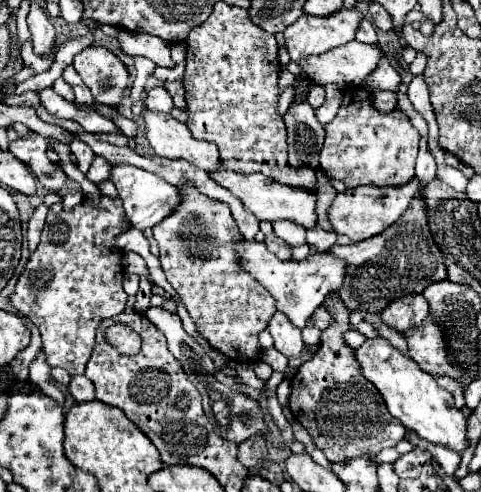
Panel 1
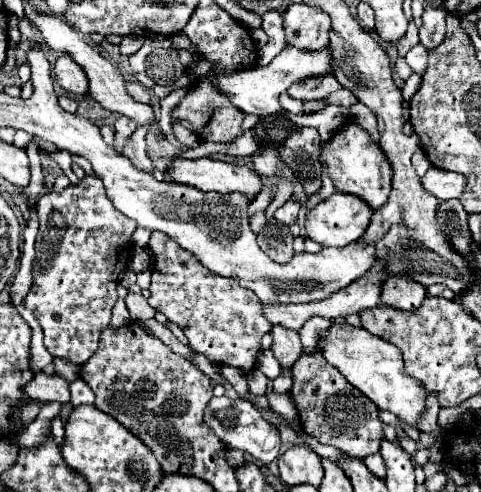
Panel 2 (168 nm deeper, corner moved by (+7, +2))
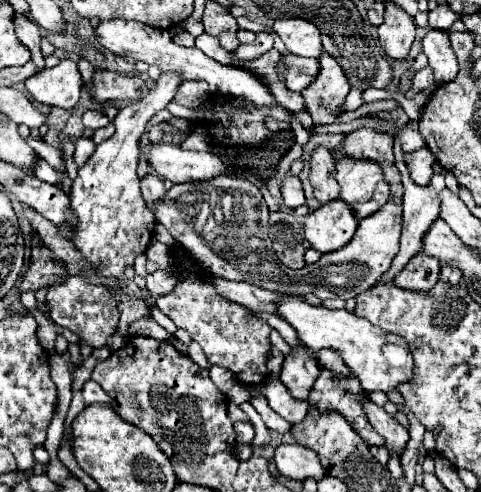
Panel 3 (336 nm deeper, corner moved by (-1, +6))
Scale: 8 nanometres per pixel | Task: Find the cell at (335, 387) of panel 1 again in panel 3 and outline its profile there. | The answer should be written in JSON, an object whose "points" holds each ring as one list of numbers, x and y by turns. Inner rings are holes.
{"points":[[322,370,310,392,310,404,316,404,320,410,338,410,346,416,350,426,362,436,368,446,384,444,384,438,372,428,368,418,362,412,362,400,366,398,360,382,356,378,338,376,332,378,330,370]]}

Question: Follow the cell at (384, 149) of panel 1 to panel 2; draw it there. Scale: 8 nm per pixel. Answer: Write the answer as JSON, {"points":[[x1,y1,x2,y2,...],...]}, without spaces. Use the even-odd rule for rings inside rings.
{"points":[[348,118,346,124,328,142,324,142,320,152,320,162,326,164,328,176,338,192,354,194,372,208,380,208,388,200,392,190,392,164,388,164,380,144,376,144,360,124]]}

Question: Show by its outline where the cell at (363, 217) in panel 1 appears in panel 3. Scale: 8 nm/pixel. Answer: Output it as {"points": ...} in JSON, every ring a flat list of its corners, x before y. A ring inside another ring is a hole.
{"points":[[332,200,304,220,304,236,320,254,342,248,356,232,358,220,352,208,340,200]]}

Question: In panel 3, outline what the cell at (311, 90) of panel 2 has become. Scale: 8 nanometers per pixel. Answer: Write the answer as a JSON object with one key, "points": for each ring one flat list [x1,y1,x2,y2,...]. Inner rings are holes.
{"points":[[282,52,284,62,284,82,286,88,292,92,300,92,306,88,318,74,318,60,316,58,302,58,290,52]]}

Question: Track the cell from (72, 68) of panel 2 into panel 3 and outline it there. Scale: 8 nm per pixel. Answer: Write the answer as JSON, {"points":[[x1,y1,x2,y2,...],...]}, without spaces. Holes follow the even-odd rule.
{"points":[[62,60,54,68,44,68,26,80,26,90,40,104,72,110,76,108,82,92,82,76,72,60]]}

